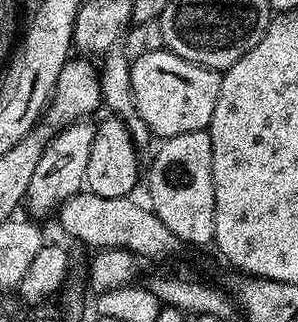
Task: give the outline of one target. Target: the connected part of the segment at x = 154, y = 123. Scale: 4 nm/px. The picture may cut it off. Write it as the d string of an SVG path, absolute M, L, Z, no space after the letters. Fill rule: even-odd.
M167 48L149 53L137 52L135 56L136 58L133 56L130 61L130 83L134 91L136 109L140 112L141 119L148 124L149 134L156 136L157 133L157 138L163 139L174 135L186 135L186 131L207 130L214 115L214 103L218 103L221 74L205 65L196 65L192 61L182 59Z

